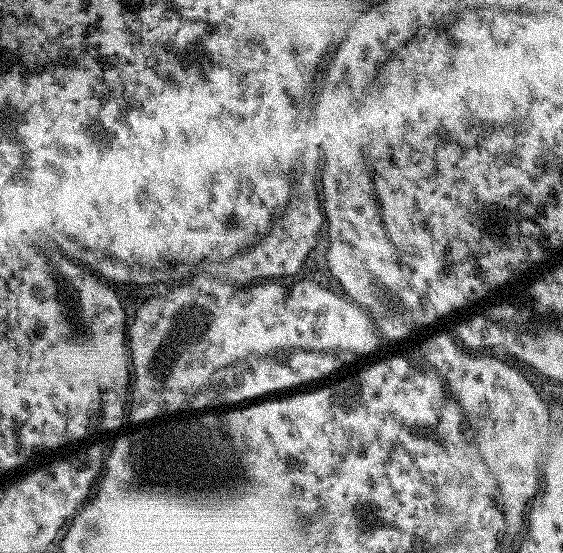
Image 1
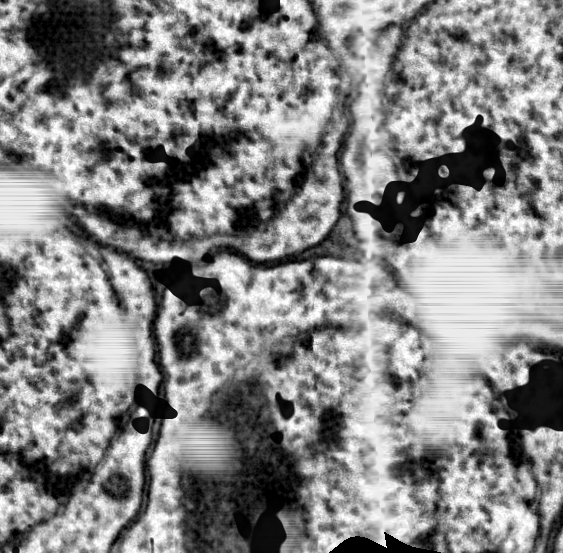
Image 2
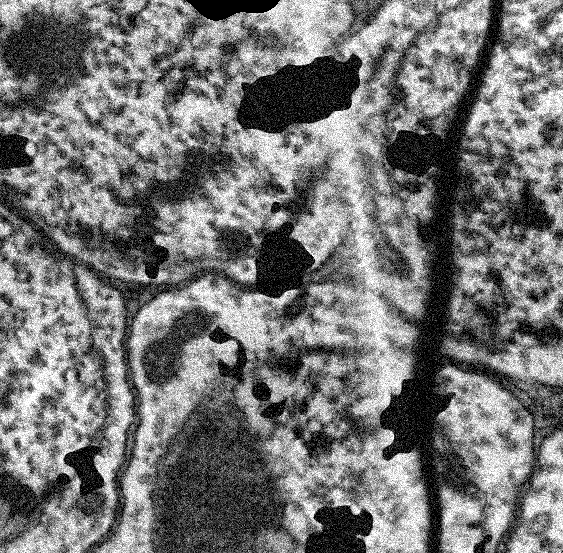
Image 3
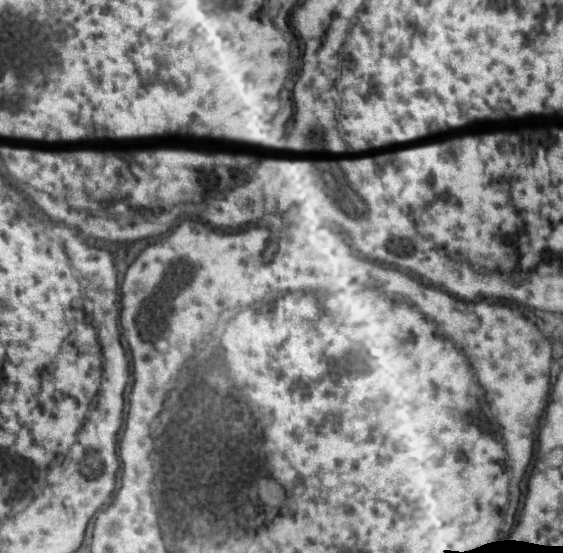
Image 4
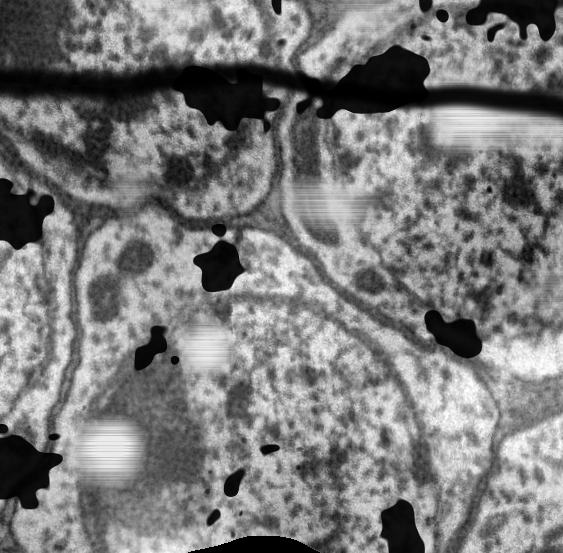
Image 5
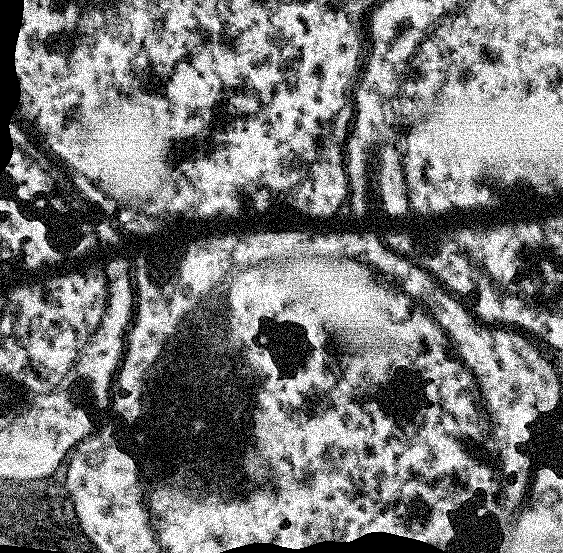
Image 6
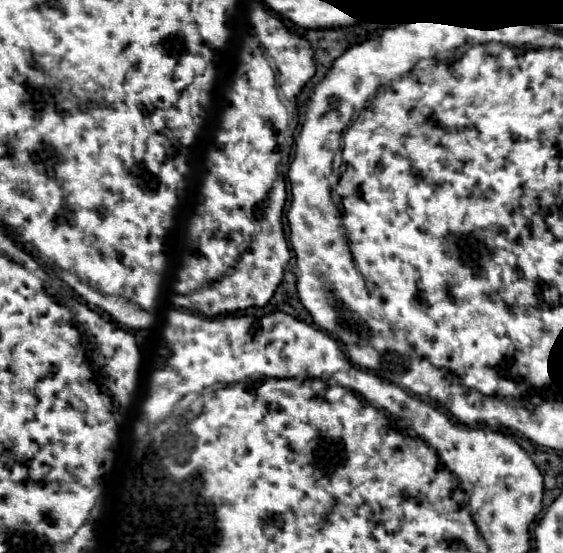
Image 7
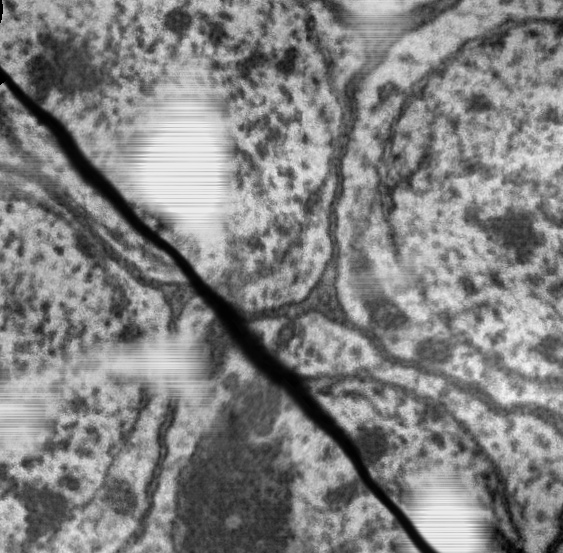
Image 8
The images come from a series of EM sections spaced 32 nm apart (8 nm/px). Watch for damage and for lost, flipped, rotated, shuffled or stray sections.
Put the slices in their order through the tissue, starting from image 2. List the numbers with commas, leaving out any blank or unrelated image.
2, 5, 3, 4, 6, 8, 7, 1

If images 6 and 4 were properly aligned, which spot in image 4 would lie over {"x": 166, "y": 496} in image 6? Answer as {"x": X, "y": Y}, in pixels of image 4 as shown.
{"x": 187, "y": 546}

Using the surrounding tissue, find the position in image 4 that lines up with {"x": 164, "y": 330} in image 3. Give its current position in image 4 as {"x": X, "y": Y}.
{"x": 154, "y": 285}

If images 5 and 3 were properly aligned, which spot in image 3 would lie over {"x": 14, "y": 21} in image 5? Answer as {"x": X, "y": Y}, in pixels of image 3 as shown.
{"x": 37, "y": 45}

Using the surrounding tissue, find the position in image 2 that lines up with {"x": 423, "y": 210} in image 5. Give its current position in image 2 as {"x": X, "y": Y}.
{"x": 490, "y": 209}

